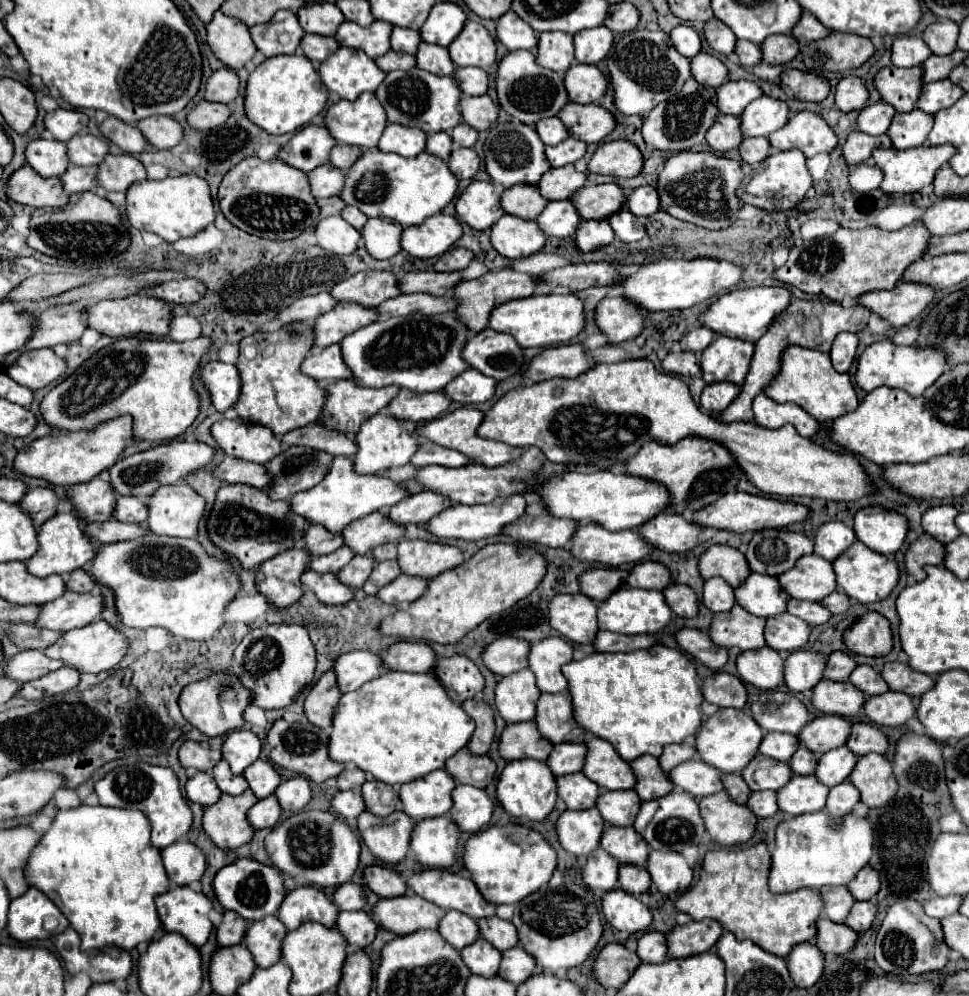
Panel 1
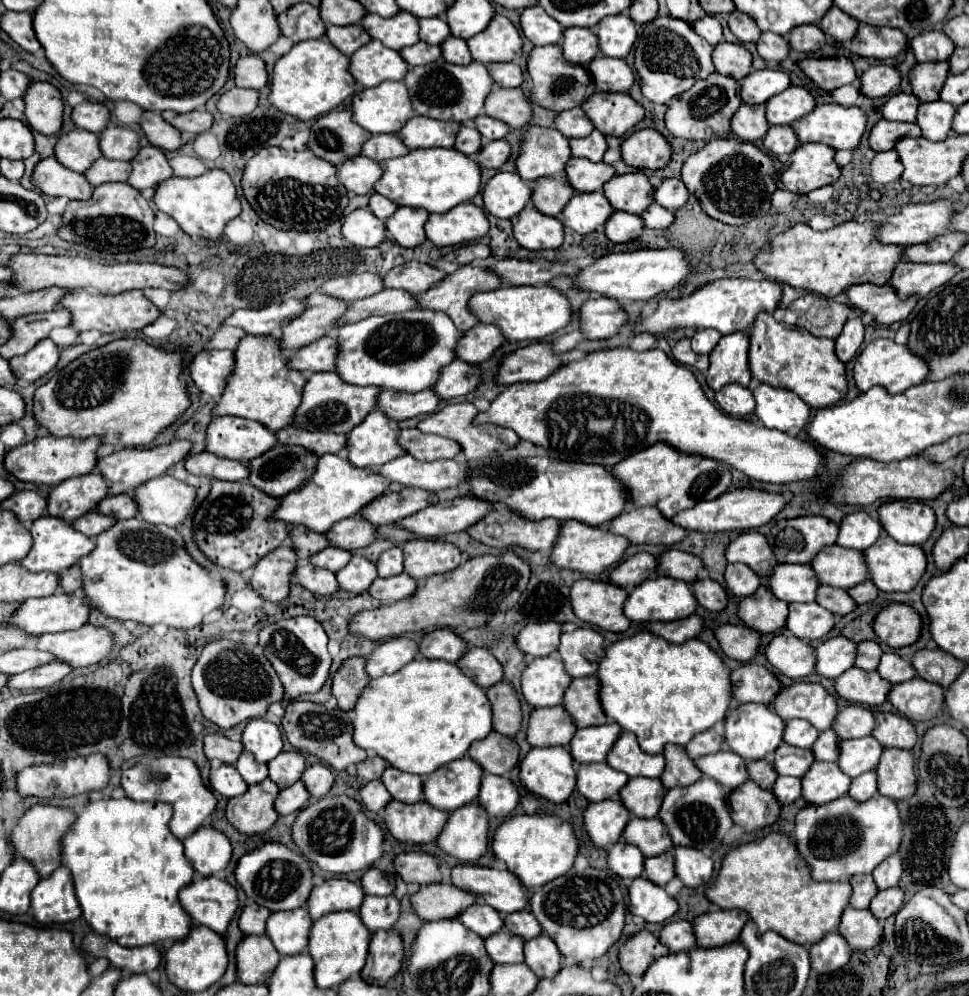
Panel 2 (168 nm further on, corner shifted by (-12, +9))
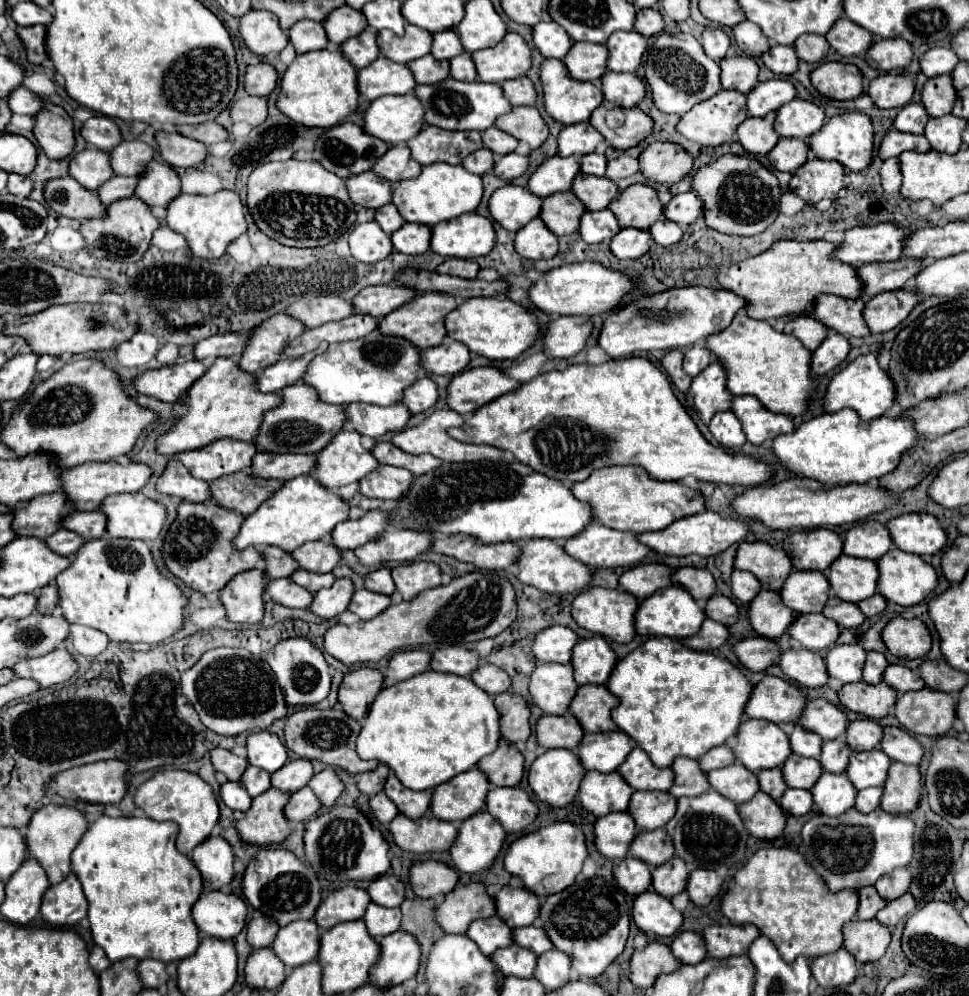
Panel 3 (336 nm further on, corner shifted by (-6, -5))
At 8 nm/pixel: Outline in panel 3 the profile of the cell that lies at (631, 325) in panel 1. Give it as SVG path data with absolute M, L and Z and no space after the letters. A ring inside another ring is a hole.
M560 316L548 324L544 336L544 352L552 358L572 358L588 342L592 334L590 318L580 316Z

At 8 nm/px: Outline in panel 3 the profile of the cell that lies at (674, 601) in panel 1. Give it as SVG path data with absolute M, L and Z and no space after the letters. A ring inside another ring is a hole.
M714 594L706 602L704 612L706 612L706 618L716 620L716 622L720 622L724 626L730 626L730 624L734 624L738 620L738 606L730 598L726 598L722 594Z

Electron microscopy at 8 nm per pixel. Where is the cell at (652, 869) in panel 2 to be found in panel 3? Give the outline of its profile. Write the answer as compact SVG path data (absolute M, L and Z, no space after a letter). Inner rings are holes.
M674 856L666 864L652 870L652 888L660 896L672 898L674 894L678 894L686 888L686 878L688 878L688 868L686 868L684 860Z

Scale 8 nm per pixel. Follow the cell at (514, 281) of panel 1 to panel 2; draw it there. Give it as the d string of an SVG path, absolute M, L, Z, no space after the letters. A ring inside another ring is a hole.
M460 266L456 272L448 274L444 280L434 284L430 290L416 296L416 304L420 310L434 310L434 312L448 314L452 318L454 326L460 332L466 332L478 324L476 318L468 310L468 298L472 298L472 294L476 294L476 292L488 292L488 290L496 290L500 286L502 286L502 282L490 270L486 270L482 266Z

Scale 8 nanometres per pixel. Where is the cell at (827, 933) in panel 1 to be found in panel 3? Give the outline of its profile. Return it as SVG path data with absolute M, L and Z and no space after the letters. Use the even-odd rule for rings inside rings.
M878 920L846 922L842 932L844 932L844 948L858 962L878 960L886 952L890 942L890 930L882 926Z

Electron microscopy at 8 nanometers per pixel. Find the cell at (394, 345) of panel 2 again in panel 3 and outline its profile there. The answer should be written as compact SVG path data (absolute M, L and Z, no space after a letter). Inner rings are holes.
M374 330L370 336L358 340L330 344L326 354L316 356L310 362L304 382L314 386L316 392L320 394L320 400L324 400L326 404L352 402L366 402L376 406L400 404L404 390L416 380L428 376L422 368L420 352L422 350L418 350L418 346L412 346L406 338L386 336Z

